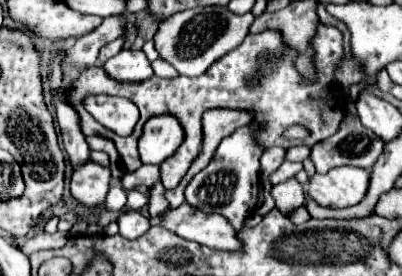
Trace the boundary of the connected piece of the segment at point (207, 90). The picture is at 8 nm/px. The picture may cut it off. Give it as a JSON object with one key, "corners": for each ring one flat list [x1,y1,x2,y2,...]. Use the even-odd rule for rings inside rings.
{"corners":[[320,24,318,34,314,38,314,48,316,48,318,82,314,82,312,86,300,86,298,72,294,70,296,54,292,50,286,50,278,32,266,30,262,34,248,34,236,50,226,54,226,58,220,58,218,62,214,62,214,66,210,66,210,70,206,74,196,76,196,78,178,76,178,78,166,80,166,78,150,76,148,80,142,80,142,82,118,82,118,80,110,78,102,66,88,66,72,82,70,90,66,92,66,102,70,102,70,106,78,112,80,128,82,128,84,136,98,134,98,136,106,136,106,138,114,140,116,150,122,158,122,164,126,166,128,172,134,172,142,166,136,144,142,134,144,122,156,114,164,114,164,112,176,114,178,120,182,120,182,126,186,130,186,138,184,138,182,146,168,160,162,162,162,184,166,188,174,188,180,184,180,180,184,178,184,174,188,172,188,168,192,166,192,162,198,156,200,118,202,118,204,110,208,110,212,106,254,110,258,114,256,122,268,124,268,130,262,134,264,148,270,148,270,146,290,148,290,146,298,146,298,144,314,146,316,142,334,134,342,116,336,116,330,110,334,110,334,106,338,106,338,102,336,102,338,98,334,98,334,94,330,98,320,98,320,92,332,84,334,68,336,68,338,60,342,58,342,34,332,26],[86,94,116,94,116,96,124,96,124,98,132,100,140,110,140,120,138,120,138,126,134,128,134,132,130,136,118,136,112,130,106,130,106,126,96,124,96,120,86,110,82,110,82,98],[294,124,304,126,310,132,306,136,306,140,288,140,284,136,284,132]]}

